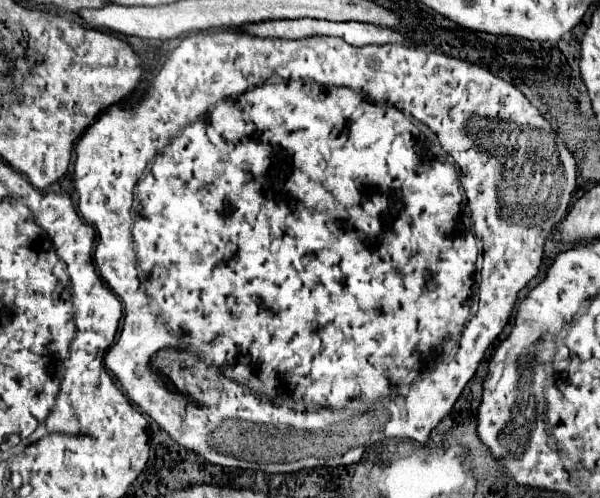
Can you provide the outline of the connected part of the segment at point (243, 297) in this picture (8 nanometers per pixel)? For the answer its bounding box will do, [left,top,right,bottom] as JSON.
[74,31,578,473]

